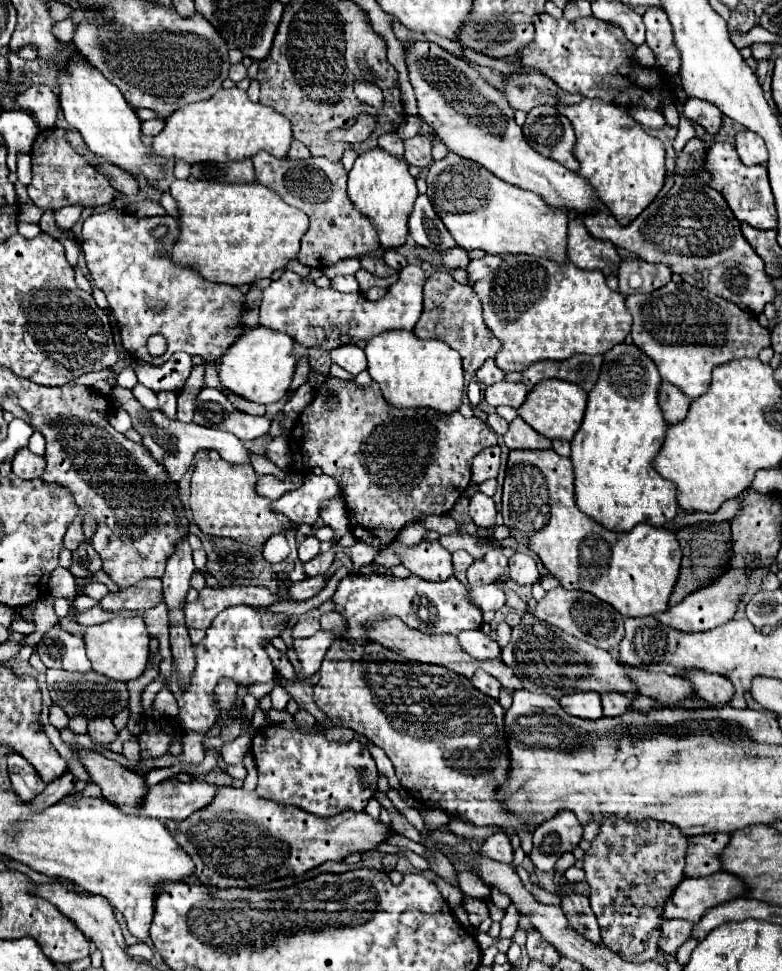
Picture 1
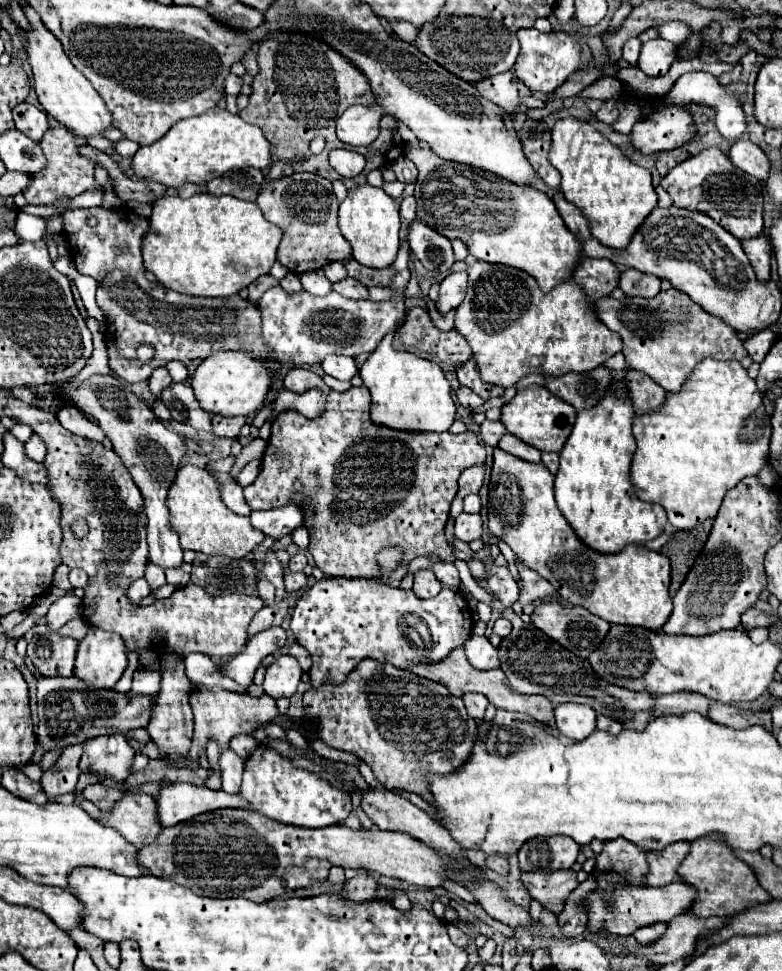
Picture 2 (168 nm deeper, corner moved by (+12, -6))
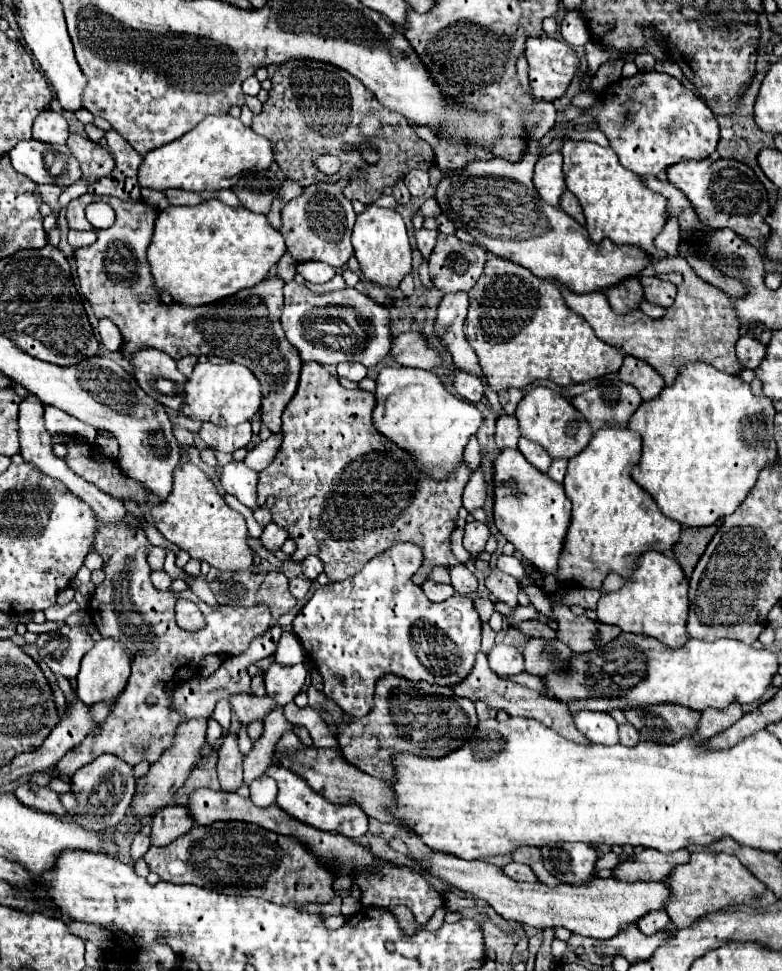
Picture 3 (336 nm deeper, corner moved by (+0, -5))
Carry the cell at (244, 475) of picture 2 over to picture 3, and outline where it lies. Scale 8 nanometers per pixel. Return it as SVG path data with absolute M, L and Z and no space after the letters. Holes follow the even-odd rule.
M232 461L228 465L216 467L218 479L226 493L234 495L240 503L244 503L250 509L256 509L256 471L250 471L244 463Z

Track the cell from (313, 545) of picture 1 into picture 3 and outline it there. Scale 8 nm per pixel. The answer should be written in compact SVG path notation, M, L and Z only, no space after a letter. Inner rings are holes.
M314 555L306 557L306 559L302 561L302 573L304 573L306 579L316 581L316 577L322 573L322 561L320 561L318 557L314 557Z

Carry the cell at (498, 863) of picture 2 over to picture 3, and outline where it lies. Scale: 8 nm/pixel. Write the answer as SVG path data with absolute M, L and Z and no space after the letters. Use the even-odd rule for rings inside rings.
M508 863L504 867L504 873L516 881L530 881L530 883L536 883L538 877L536 873L528 867L528 865L520 865L520 863Z

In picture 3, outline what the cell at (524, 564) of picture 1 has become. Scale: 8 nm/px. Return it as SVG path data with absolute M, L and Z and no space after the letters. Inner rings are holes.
M492 569L490 575L486 577L486 587L488 591L496 597L496 601L502 601L510 607L518 607L518 581L500 569Z

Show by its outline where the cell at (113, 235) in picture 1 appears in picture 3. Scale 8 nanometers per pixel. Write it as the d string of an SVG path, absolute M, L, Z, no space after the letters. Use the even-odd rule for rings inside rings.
M86 193L70 201L66 217L70 229L94 231L98 235L96 243L74 251L76 273L82 295L90 301L94 315L98 319L112 319L120 329L124 337L124 357L130 359L136 349L154 347L168 353L172 359L182 359L186 355L216 355L238 361L240 365L246 365L262 385L262 423L272 433L280 433L280 417L298 387L302 365L296 347L286 339L280 327L284 281L280 277L264 279L258 285L238 293L238 303L218 301L202 307L182 307L178 303L164 305L154 287L150 265L146 261L146 249L158 217L154 207L142 199L122 201L118 197L94 197ZM92 201L106 201L116 211L116 223L112 227L94 229L86 221L84 207Z

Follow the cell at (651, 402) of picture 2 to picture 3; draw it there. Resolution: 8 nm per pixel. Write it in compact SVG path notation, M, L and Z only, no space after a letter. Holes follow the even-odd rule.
M630 355L624 357L624 365L620 367L618 375L624 383L634 385L644 401L654 399L664 387L664 379L656 373L656 369L652 369L646 361L640 361Z

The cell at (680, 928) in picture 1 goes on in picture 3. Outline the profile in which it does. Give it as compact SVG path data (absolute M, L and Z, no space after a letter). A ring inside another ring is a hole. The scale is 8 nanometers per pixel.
M662 909L662 911L652 911L652 913L646 913L644 917L640 917L640 921L636 923L638 929L644 933L644 935L654 935L658 931L664 931L670 923L670 917L668 913Z

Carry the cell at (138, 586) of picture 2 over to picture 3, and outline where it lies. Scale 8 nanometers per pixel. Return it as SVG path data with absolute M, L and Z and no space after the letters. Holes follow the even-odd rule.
M158 569L158 571L152 571L152 583L156 585L156 589L164 591L164 589L170 589L172 579L168 577L168 573L164 569Z

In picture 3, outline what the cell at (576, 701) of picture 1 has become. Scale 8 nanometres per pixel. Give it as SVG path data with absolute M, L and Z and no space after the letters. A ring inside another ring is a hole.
M580 711L574 715L576 727L598 745L616 745L618 743L618 723L610 713L592 713Z

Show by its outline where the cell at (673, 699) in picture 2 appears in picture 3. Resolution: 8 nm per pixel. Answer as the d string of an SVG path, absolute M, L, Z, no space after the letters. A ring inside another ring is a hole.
M738 703L728 705L726 711L718 711L718 709L708 709L702 711L702 719L700 719L700 729L698 729L698 737L702 741L714 737L716 733L728 729L730 725L734 725L740 717L744 715L742 707Z

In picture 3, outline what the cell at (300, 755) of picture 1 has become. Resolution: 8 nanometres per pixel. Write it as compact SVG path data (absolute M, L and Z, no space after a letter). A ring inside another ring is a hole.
M270 765L266 769L266 775L278 783L276 805L280 805L280 809L284 809L290 817L294 817L306 825L312 825L320 831L342 833L350 839L360 839L362 835L366 835L368 817L362 813L362 809L358 805L328 805L324 801L324 797L316 797L316 793L312 793L312 789L308 789L308 785L304 785L304 781L300 781L300 777L296 777L296 773L288 773L288 769L284 769L280 765Z

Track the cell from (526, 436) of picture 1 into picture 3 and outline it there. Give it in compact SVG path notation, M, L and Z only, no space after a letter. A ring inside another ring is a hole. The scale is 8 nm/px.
M520 437L518 449L520 449L520 453L522 453L522 455L524 455L536 469L540 469L542 473L548 471L552 459L550 459L550 455L548 455L540 445L536 445L534 441L528 441L526 437Z

